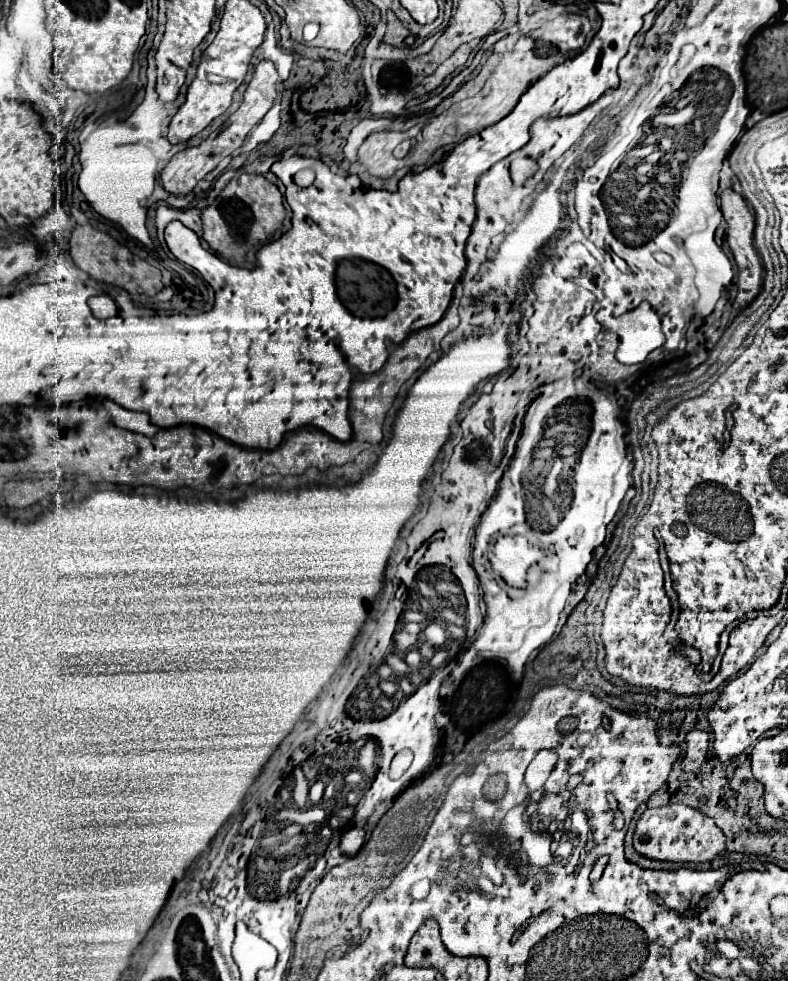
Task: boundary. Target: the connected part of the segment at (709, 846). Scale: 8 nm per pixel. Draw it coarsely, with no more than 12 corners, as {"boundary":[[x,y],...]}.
{"boundary":[[680,803],[646,809],[634,849],[706,863],[728,851],[722,829]]}

